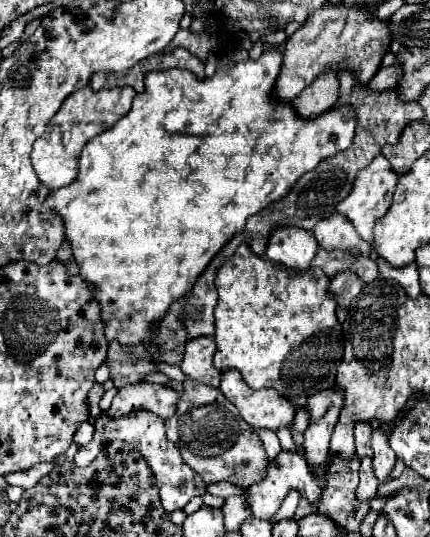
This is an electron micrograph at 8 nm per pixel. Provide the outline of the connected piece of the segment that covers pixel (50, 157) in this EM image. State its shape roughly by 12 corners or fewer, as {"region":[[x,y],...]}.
{"region":[[132,87],[68,95],[34,143],[38,179],[76,179],[82,147],[130,111]]}

